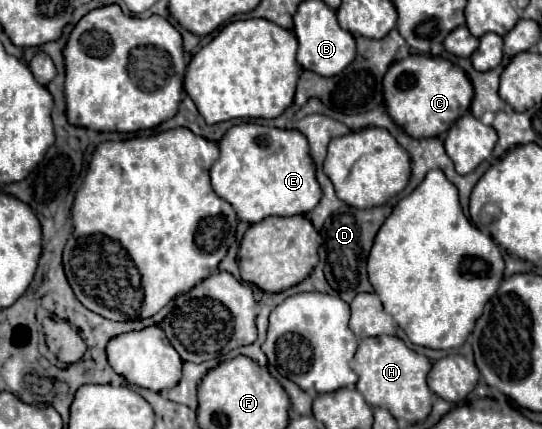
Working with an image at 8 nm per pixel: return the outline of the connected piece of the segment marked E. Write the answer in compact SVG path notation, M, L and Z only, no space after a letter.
M257 123L233 125L219 141L221 155L211 167L211 185L219 197L229 201L241 221L259 223L271 215L305 215L321 201L321 187L315 179L315 165L309 157L309 143L295 129L275 129Z

